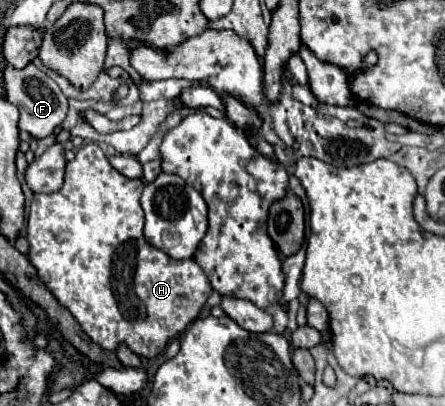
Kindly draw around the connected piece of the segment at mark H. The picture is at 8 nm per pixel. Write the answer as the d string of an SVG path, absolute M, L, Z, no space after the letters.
M98 144L82 146L76 158L66 164L64 186L52 194L34 194L28 218L28 258L92 342L110 352L116 352L124 344L138 356L154 358L198 318L212 294L212 286L194 260L172 260L164 250L148 244L142 232L142 190L144 182L140 178L126 178L114 170Z

